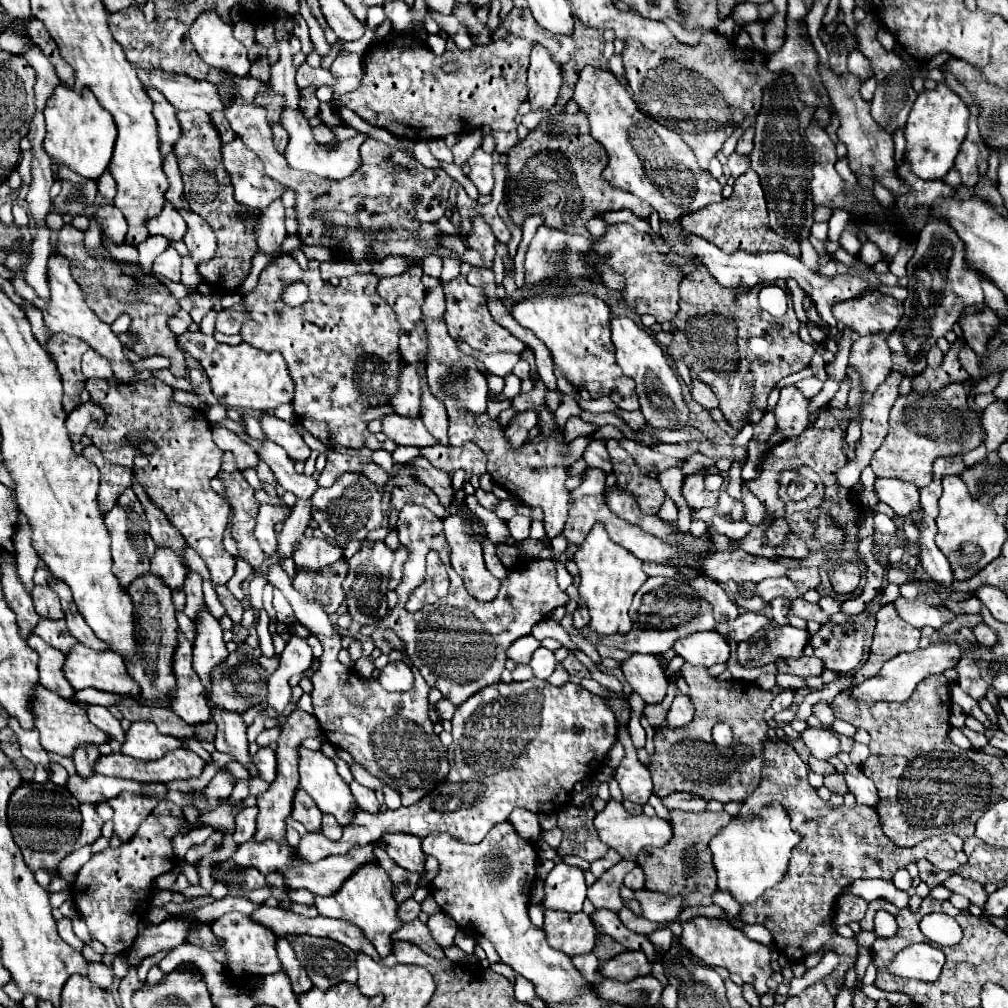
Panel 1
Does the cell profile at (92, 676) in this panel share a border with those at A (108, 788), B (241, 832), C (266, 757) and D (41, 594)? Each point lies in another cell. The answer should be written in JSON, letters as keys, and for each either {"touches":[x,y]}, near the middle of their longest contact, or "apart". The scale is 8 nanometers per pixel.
{"A":"apart","B":"apart","C":"apart","D":"apart"}

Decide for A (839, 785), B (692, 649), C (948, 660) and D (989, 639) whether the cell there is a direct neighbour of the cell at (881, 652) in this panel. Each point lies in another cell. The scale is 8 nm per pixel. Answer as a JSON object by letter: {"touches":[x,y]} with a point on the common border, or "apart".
{"A":"apart","B":"apart","C":{"touches":[881,667]},"D":"apart"}

